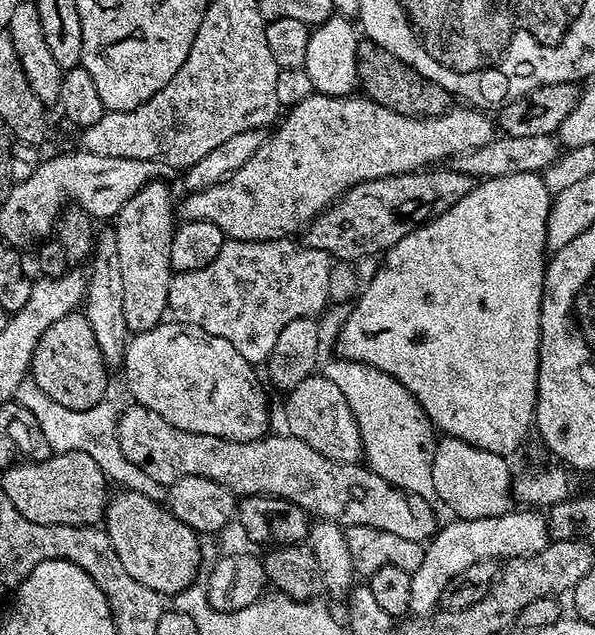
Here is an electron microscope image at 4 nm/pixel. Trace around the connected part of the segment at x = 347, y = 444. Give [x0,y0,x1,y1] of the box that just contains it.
[285,375,362,464]

